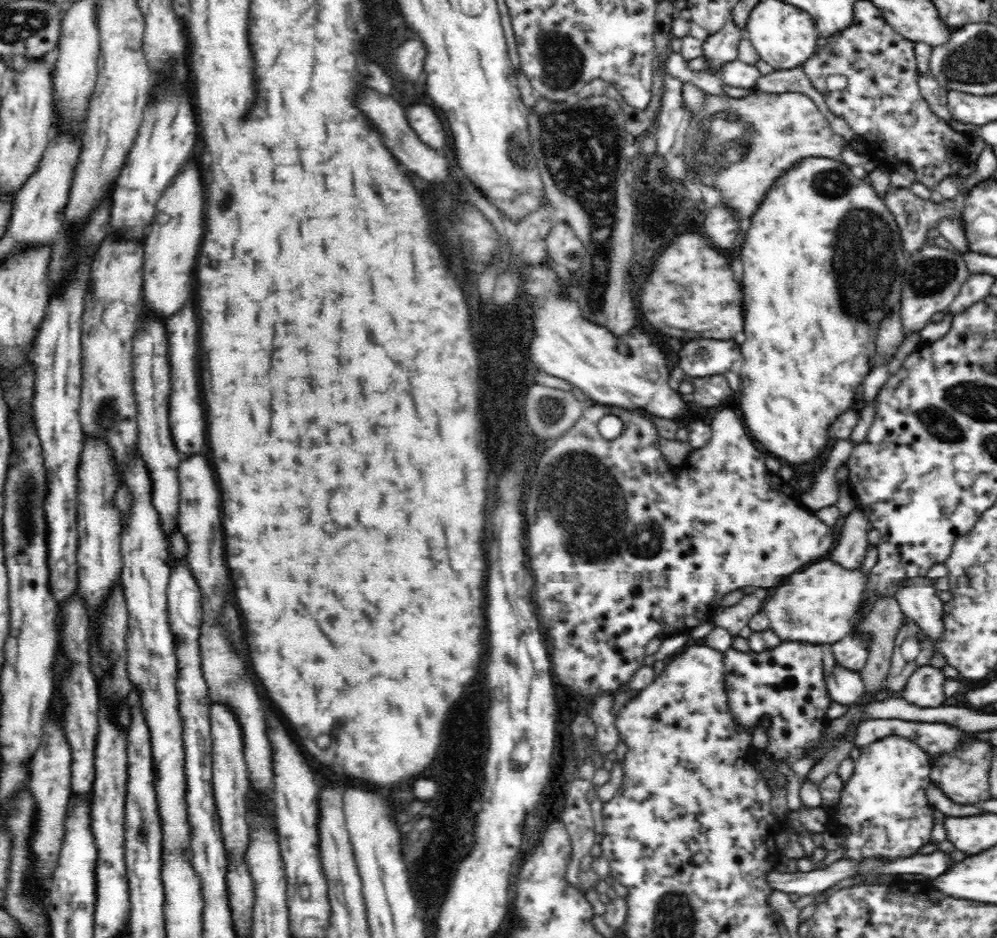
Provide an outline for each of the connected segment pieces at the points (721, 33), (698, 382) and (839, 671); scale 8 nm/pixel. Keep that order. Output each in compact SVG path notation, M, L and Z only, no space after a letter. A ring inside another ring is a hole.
M732 20L724 25L718 32L707 38L704 45L704 58L709 66L714 65L718 70L724 63L732 62L738 58L738 44L745 39L745 32L738 23Z
M724 376L689 378L693 386L694 402L699 406L720 406L728 401L730 388Z
M837 664L830 670L826 685L828 685L828 693L832 697L832 702L842 705L854 704L860 700L864 692L860 672L837 666Z

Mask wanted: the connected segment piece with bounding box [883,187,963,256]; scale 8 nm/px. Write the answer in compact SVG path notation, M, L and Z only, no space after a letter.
M896 187L894 190L887 191L884 194L883 201L897 222L901 243L903 244L903 249L907 256L924 248L926 245L926 233L928 230L935 228L937 222L942 217L954 215L954 217L960 219L961 210L963 209L963 202L958 202L957 198L941 198L940 202L936 202L932 198L924 199L924 196L918 196L912 187Z

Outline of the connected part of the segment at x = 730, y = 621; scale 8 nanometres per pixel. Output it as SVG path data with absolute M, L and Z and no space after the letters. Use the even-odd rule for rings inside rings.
M758 588L751 594L744 595L742 600L731 607L720 606L720 612L715 612L711 622L713 626L720 626L726 629L731 635L736 636L748 626L748 622L760 610L763 611L764 600L768 598L769 589Z

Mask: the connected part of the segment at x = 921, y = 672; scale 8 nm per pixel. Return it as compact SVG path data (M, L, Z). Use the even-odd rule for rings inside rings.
M934 665L918 667L908 678L901 689L899 698L912 706L920 708L936 708L946 700L943 686L946 677L940 668Z

